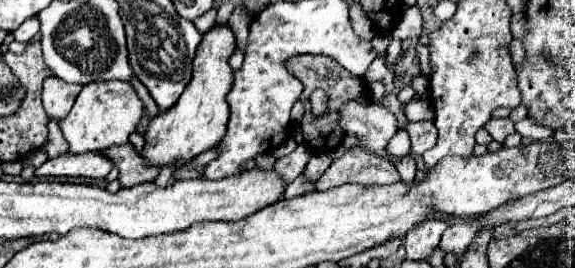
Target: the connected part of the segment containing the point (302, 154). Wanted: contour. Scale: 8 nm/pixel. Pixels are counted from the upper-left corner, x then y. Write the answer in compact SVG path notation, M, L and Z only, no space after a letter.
M300 144L292 154L278 158L274 168L276 168L276 172L280 172L280 176L286 182L294 182L302 174L308 160L310 160L310 152L308 152L308 148L304 144Z

